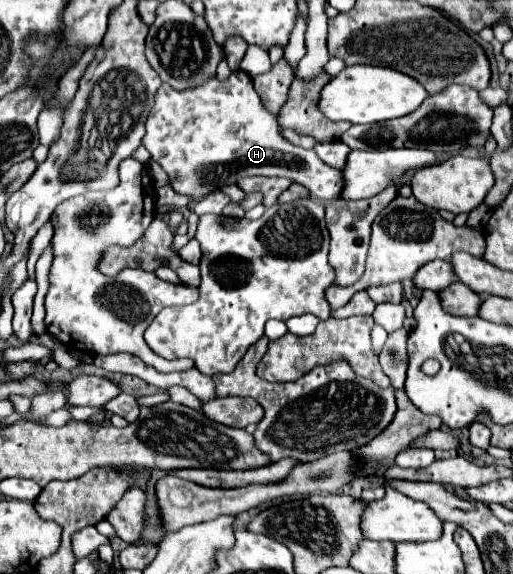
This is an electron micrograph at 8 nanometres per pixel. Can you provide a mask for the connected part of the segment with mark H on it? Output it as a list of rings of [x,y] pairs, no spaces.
[[[244,71],[232,73],[226,81],[204,81],[192,89],[174,89],[162,83],[154,99],[142,145],[168,173],[168,185],[174,193],[200,201],[204,195],[232,185],[240,177],[264,175],[290,177],[320,201],[340,197],[344,189],[342,171],[322,163],[312,149],[296,147],[284,139],[276,117],[262,109],[252,79]]]

